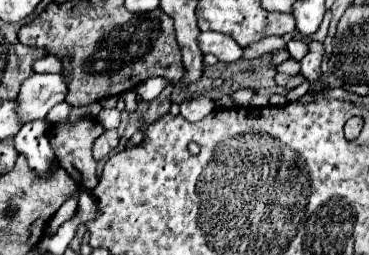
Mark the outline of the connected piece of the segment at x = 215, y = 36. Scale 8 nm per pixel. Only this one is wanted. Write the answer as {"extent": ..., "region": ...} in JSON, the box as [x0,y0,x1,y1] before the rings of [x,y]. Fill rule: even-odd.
{"extent":[198,33,244,63],"region":[[[200,33],[198,43],[204,53],[212,53],[224,63],[238,61],[244,53],[244,49],[232,37],[224,35],[224,33]]]}

